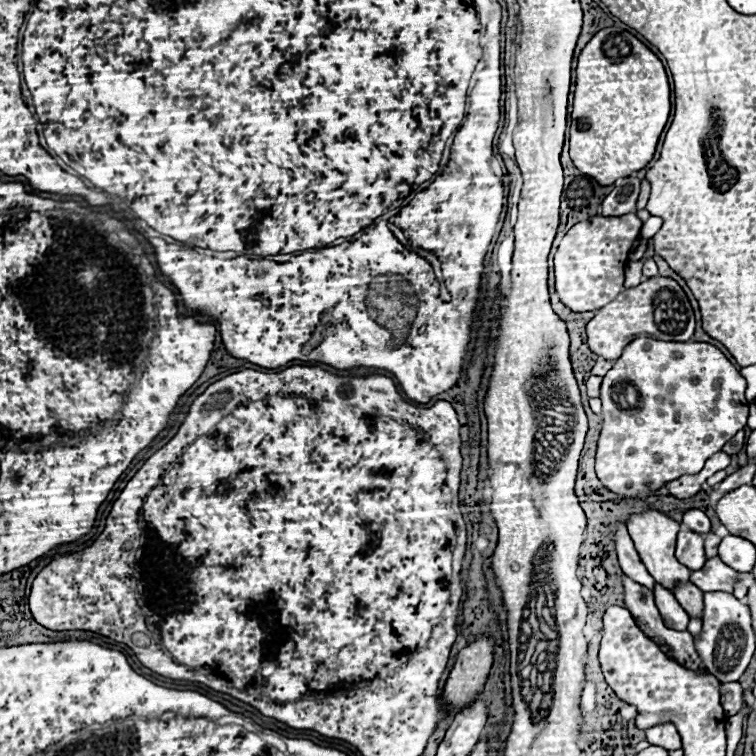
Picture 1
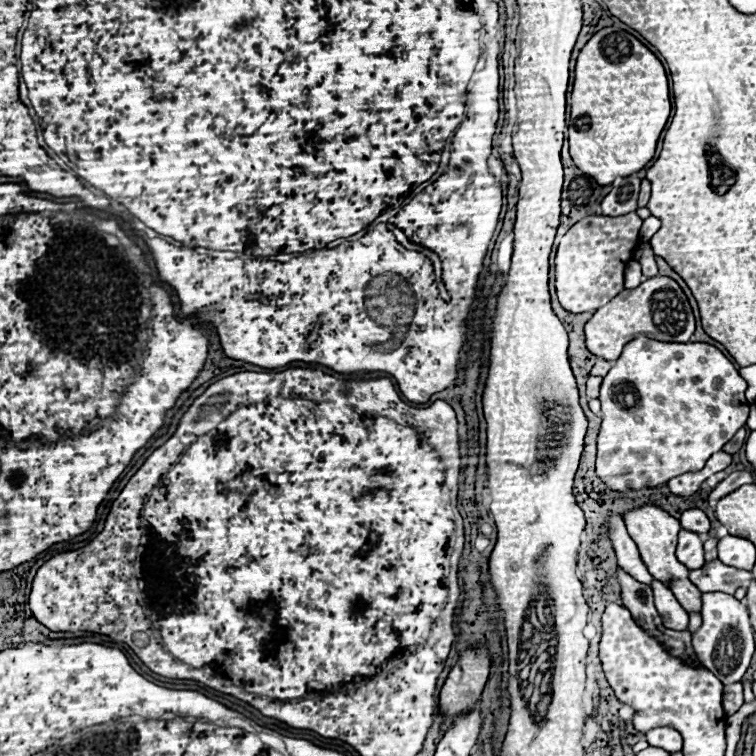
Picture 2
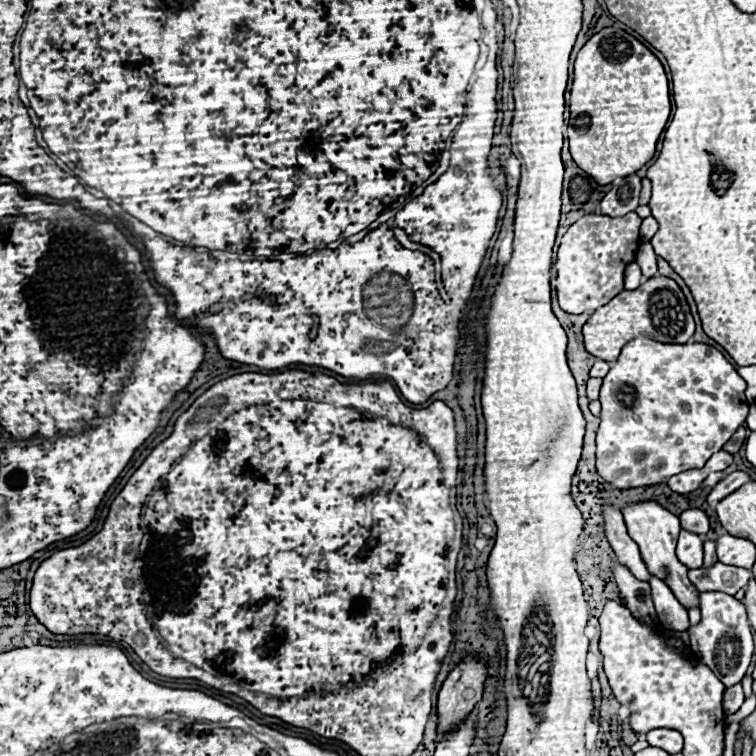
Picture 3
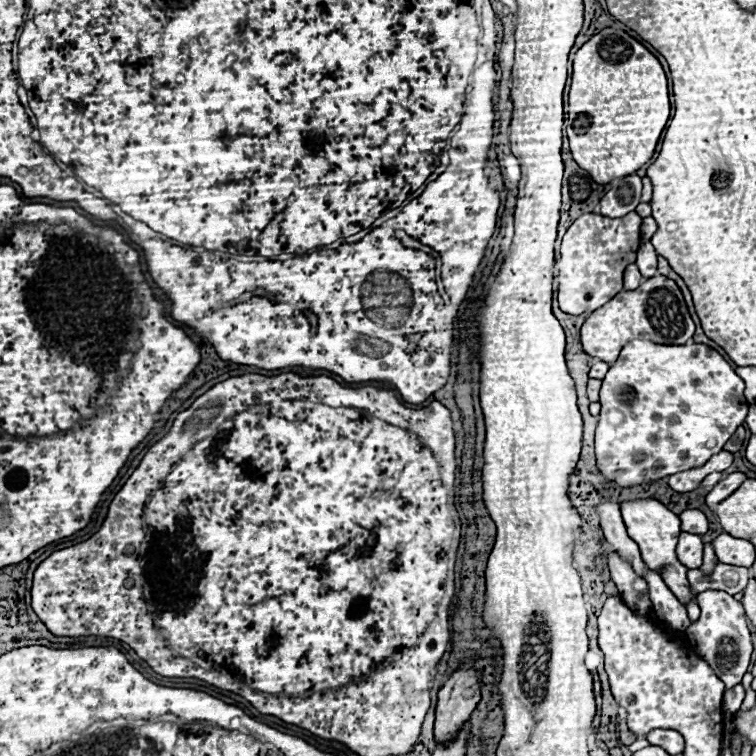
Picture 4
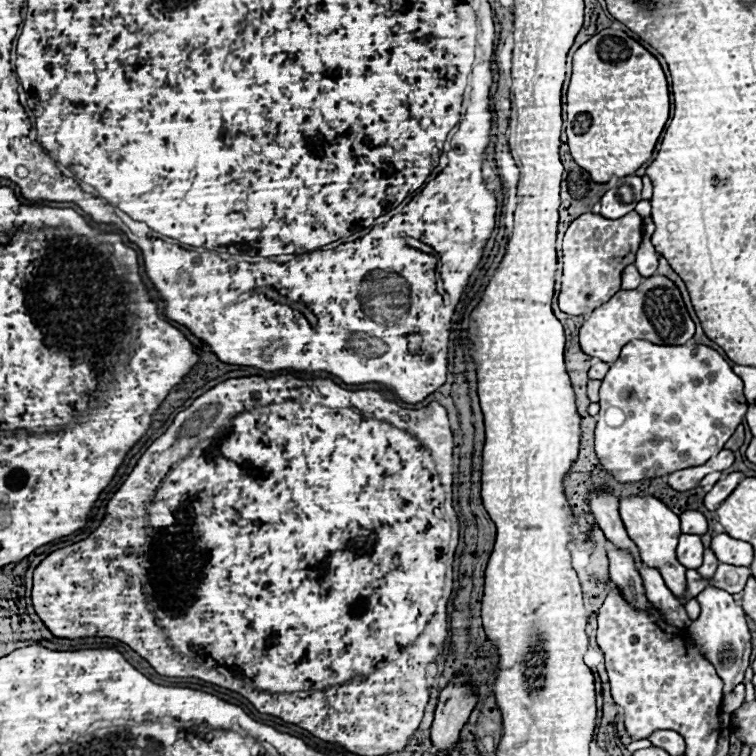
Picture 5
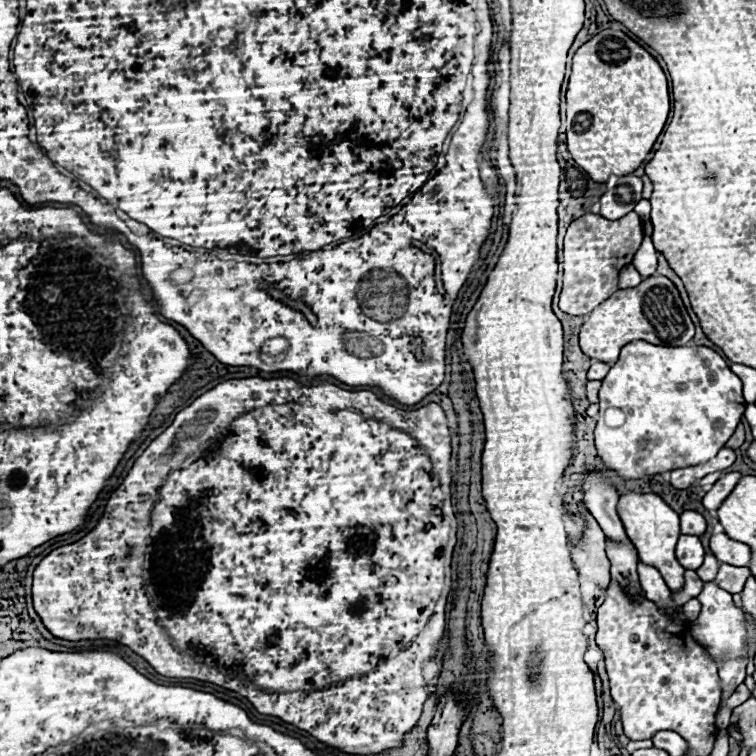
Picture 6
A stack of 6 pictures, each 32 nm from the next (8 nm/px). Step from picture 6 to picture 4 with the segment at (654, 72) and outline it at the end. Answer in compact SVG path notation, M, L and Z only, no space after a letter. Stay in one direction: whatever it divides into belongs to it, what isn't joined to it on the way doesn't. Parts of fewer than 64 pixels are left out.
M604 28L576 52L572 84L568 92L566 132L570 140L570 152L576 164L584 168L594 182L608 184L612 178L624 178L644 166L654 154L656 142L666 128L668 116L668 82L658 58L624 30Z

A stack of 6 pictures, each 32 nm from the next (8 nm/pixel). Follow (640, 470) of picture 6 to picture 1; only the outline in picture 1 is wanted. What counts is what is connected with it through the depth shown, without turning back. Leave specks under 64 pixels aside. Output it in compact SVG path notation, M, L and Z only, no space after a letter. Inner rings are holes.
M652 338L632 340L622 356L614 362L610 372L602 380L600 400L602 400L602 430L598 438L596 452L596 474L602 484L620 494L634 496L646 490L658 490L670 480L684 474L696 474L702 470L704 462L722 450L732 436L746 428L748 400L744 398L746 380L732 366L732 362L712 344L706 342L662 342ZM628 382L638 390L638 406L630 410L620 410L612 400L614 386Z

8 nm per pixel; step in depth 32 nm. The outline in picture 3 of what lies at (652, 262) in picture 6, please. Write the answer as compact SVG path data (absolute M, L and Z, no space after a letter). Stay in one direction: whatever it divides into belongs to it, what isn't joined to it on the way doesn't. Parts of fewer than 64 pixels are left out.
M650 240L640 244L640 250L638 250L638 256L636 256L636 262L638 262L638 266L640 266L644 278L656 276L656 272L658 272L658 270L656 270L656 254L654 254L654 248L652 248Z

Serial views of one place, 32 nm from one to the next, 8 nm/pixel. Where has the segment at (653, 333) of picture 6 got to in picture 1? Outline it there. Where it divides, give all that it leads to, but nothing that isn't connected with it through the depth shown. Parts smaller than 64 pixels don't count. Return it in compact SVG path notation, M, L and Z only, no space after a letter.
M654 276L634 288L622 290L610 304L602 306L596 316L586 324L586 334L588 346L594 354L606 360L616 360L622 354L624 346L642 334L654 336L656 340L688 342L694 334L694 310L676 280Z

